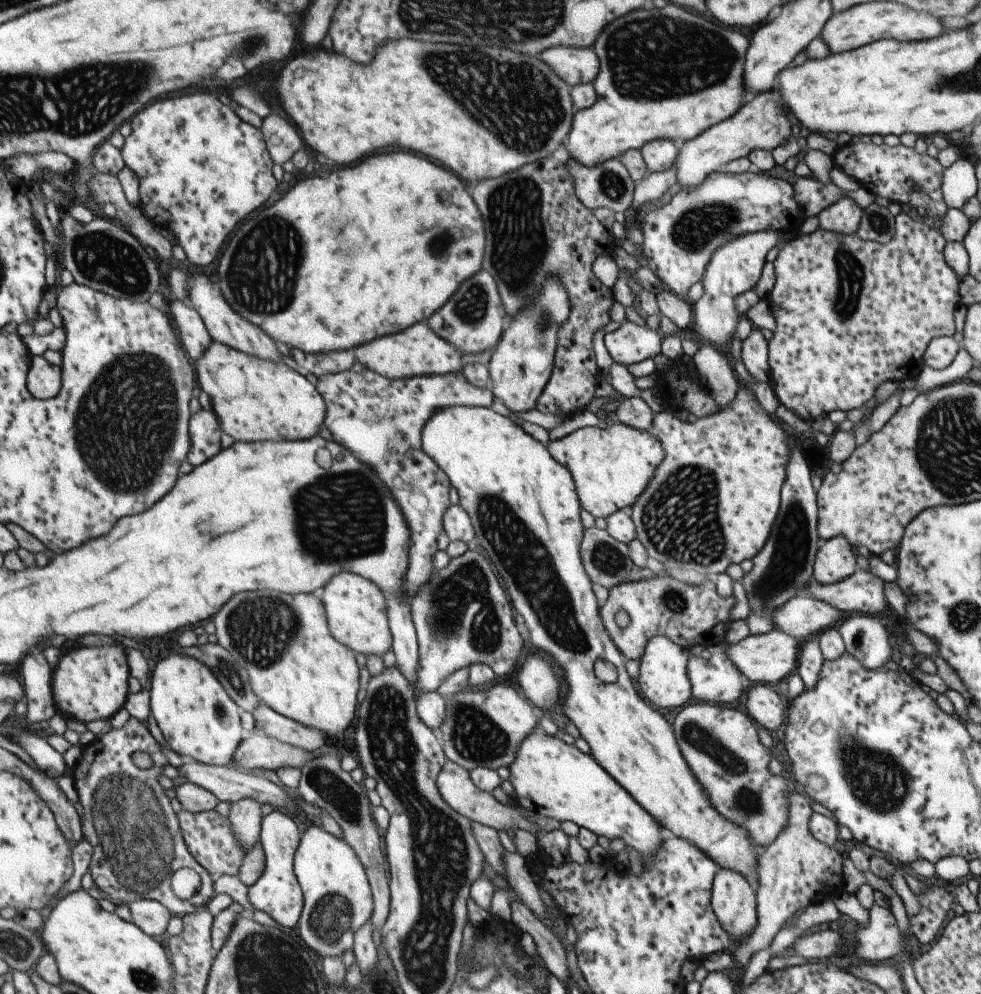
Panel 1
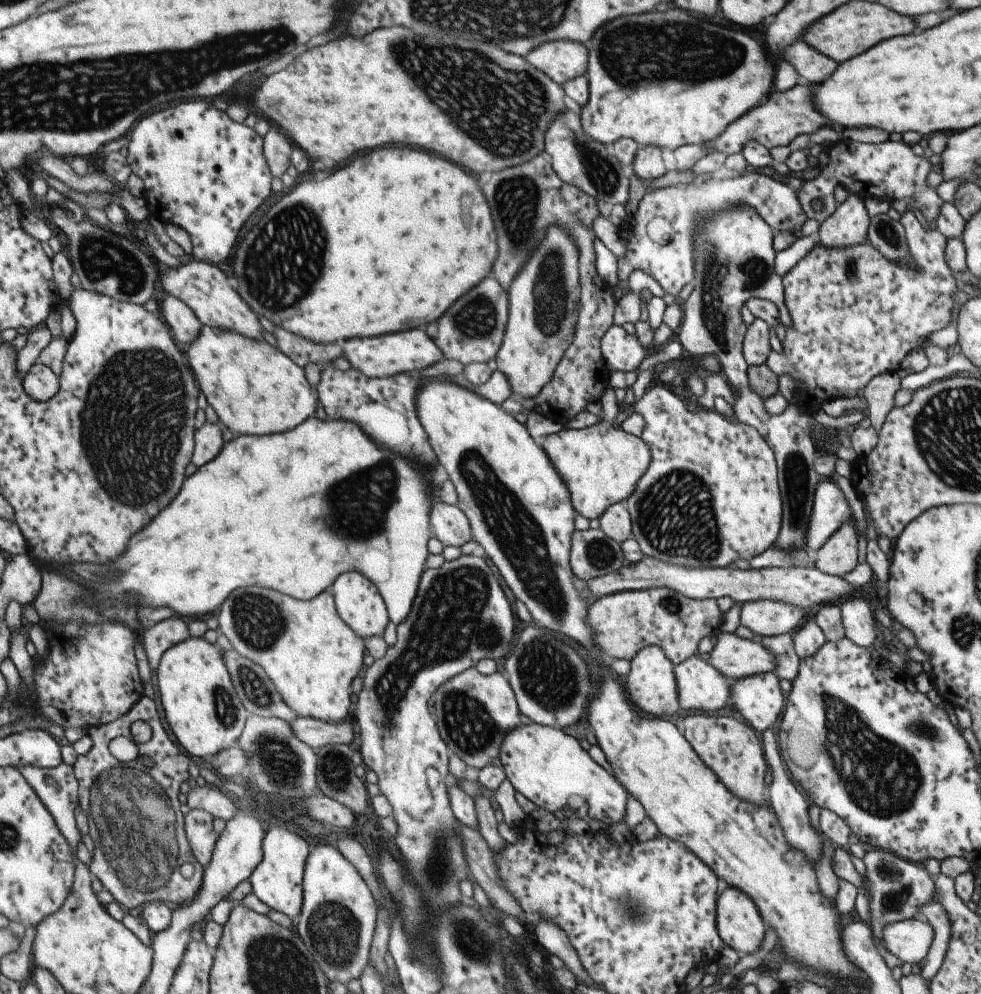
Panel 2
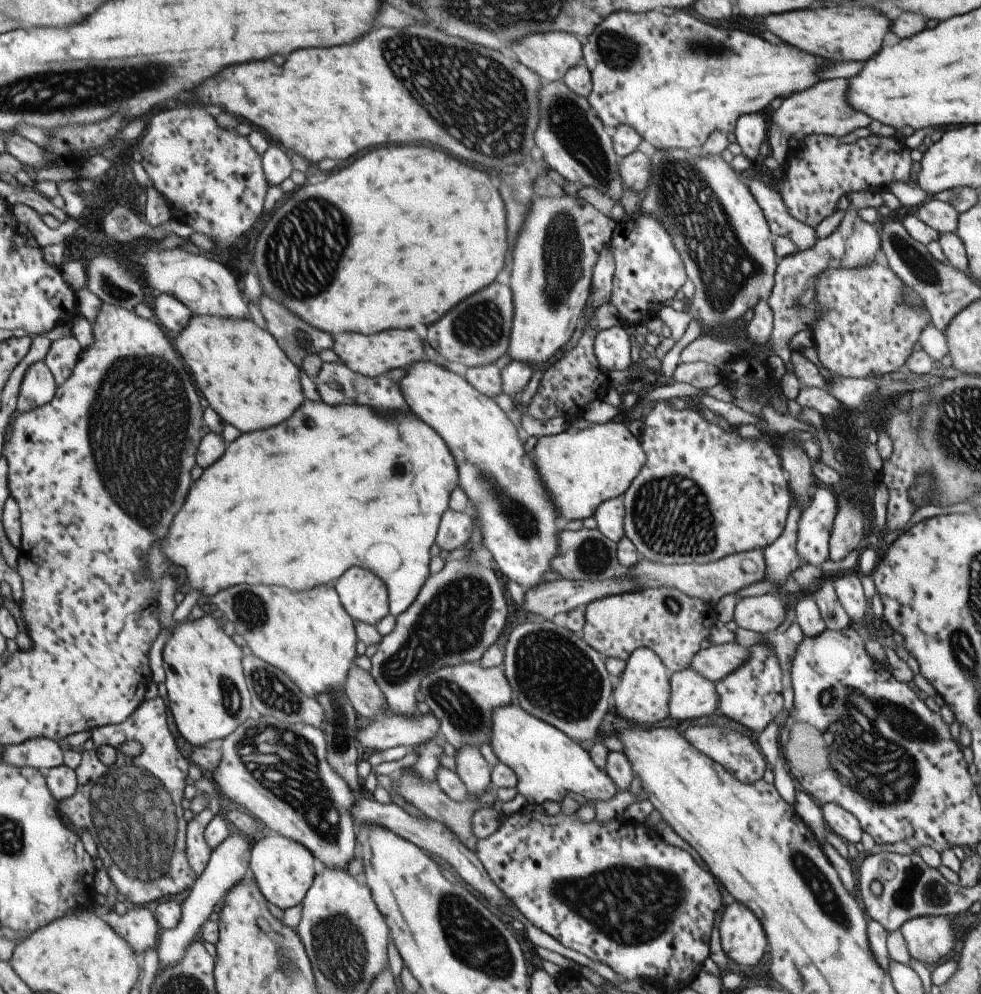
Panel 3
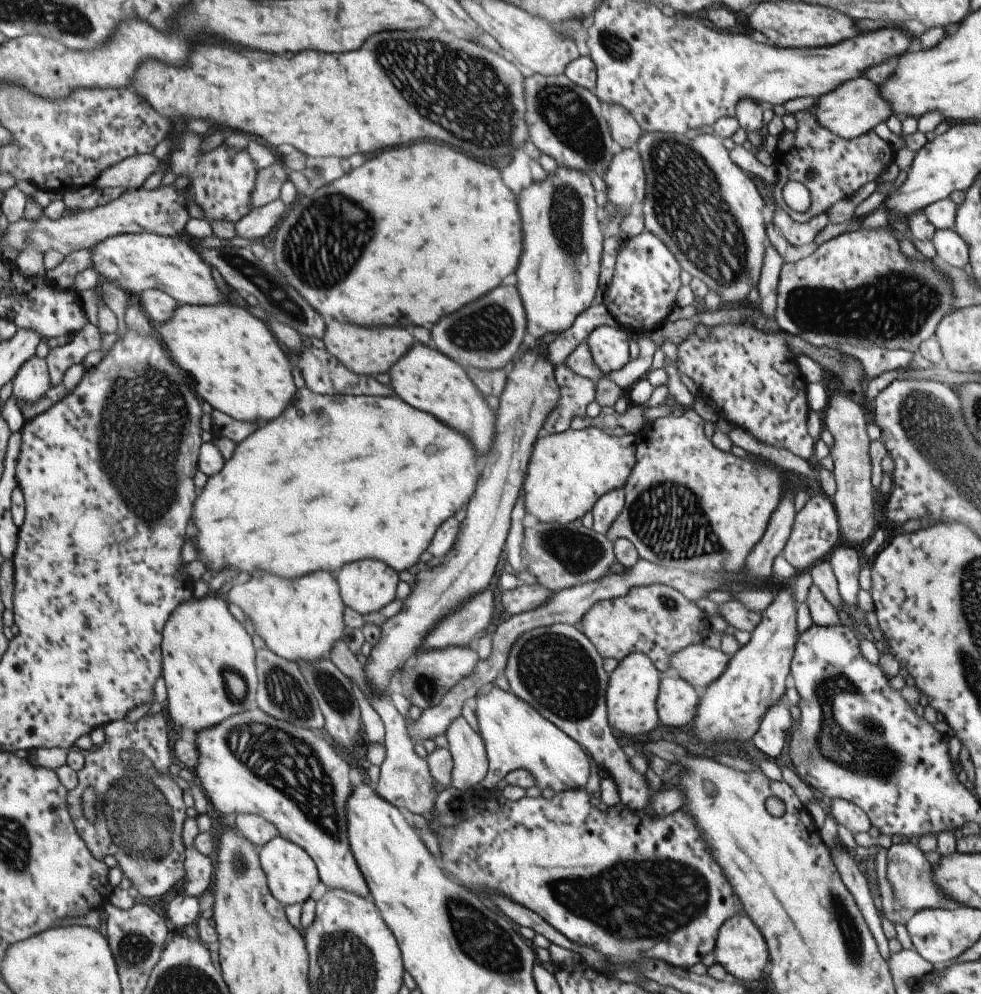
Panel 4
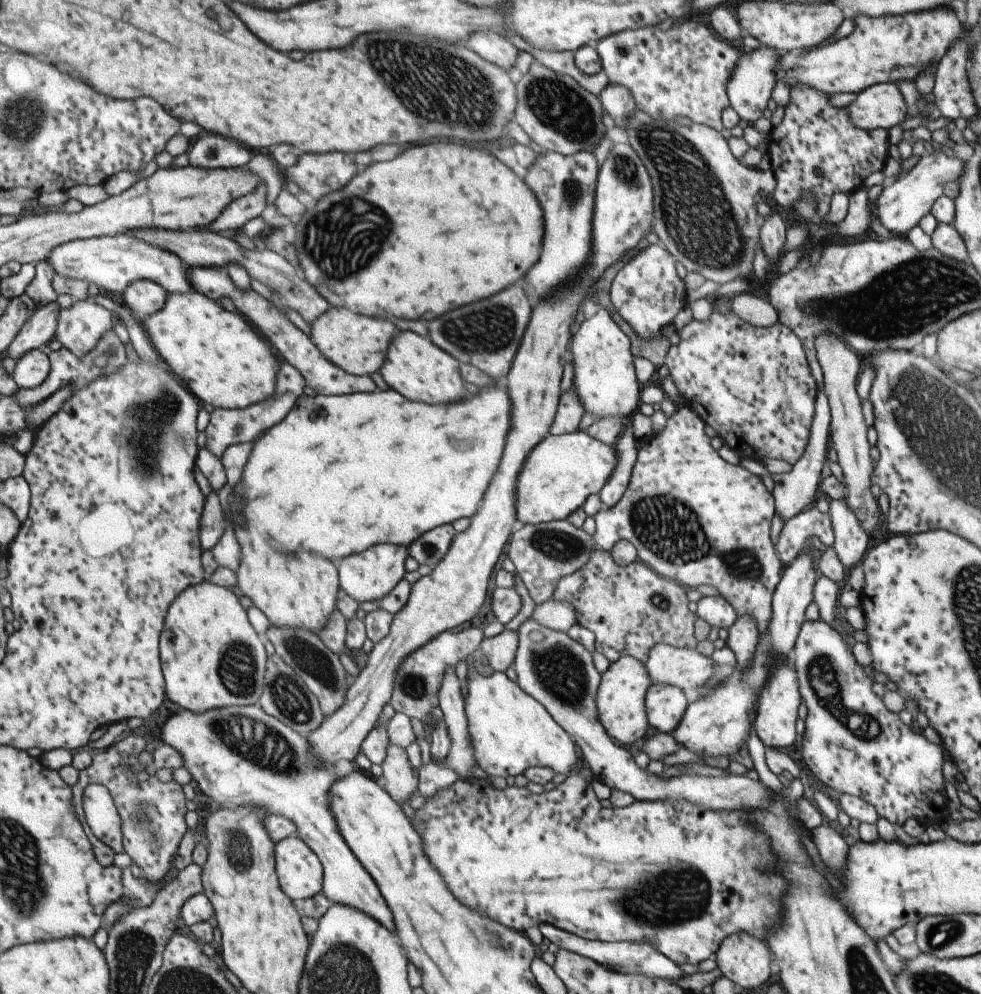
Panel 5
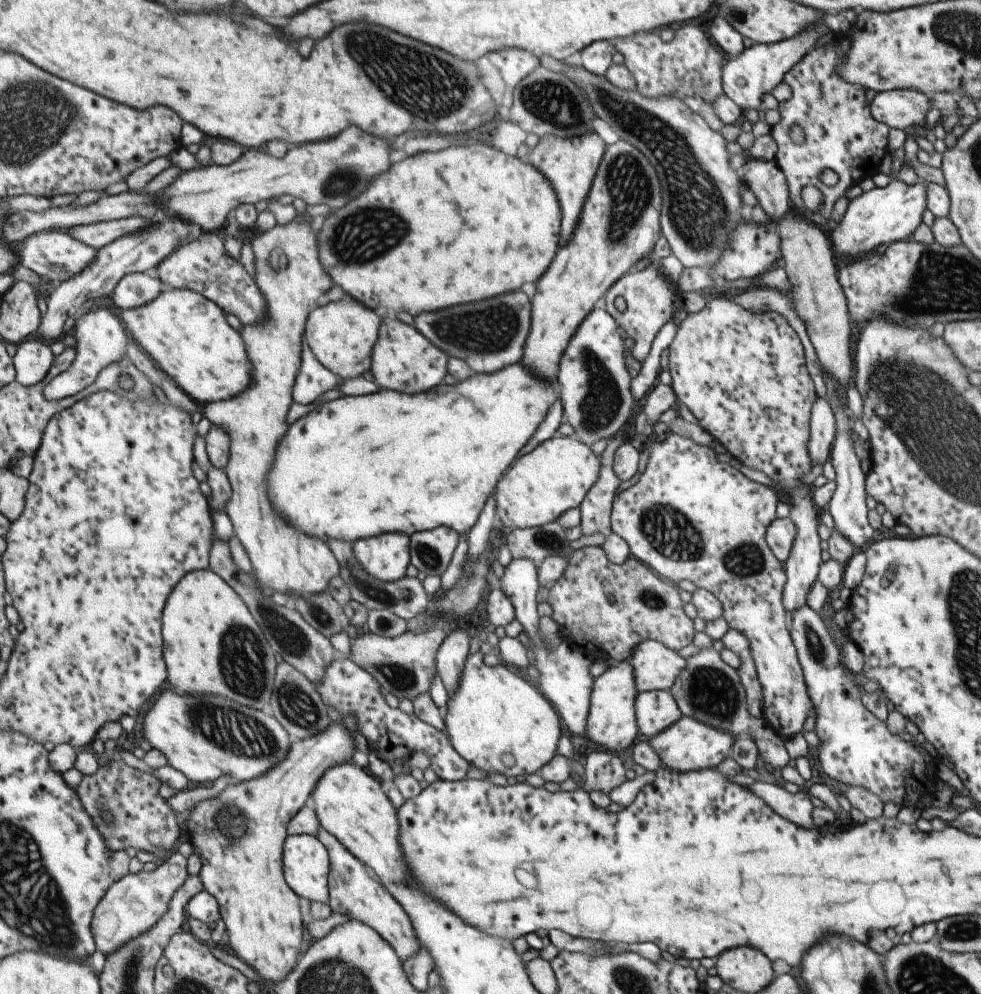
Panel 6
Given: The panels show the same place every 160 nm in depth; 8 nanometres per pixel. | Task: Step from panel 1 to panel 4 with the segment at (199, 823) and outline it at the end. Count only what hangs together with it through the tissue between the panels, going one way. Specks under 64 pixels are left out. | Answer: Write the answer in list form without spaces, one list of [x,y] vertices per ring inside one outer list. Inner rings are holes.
[[[197,846],[187,847],[185,893],[195,897],[205,894],[213,884],[213,872],[216,868],[215,857],[205,856],[203,852],[199,852]]]

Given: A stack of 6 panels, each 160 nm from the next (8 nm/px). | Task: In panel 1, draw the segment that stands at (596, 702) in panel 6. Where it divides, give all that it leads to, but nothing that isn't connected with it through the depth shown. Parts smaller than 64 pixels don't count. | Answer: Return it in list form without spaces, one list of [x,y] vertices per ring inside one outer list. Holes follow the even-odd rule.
[[[651,637],[639,658],[637,686],[645,700],[657,708],[679,708],[691,697],[690,684],[686,673],[688,650],[682,649],[667,637]]]

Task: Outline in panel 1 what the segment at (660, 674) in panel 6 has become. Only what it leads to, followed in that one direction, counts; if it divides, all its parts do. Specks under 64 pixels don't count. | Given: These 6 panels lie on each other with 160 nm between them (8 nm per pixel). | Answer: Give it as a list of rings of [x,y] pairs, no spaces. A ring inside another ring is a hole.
[[[771,629],[760,635],[747,635],[735,643],[727,643],[723,640],[721,644],[731,664],[734,664],[749,682],[765,683],[774,687],[778,681],[785,680],[790,672],[796,670],[801,642],[781,631]]]

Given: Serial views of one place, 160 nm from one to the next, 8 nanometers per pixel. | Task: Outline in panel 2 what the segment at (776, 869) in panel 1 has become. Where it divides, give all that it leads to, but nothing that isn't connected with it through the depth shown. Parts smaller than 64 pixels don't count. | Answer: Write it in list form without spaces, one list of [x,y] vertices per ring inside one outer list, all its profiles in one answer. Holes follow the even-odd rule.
[[[766,728],[762,734],[762,753],[766,760],[766,765],[769,766],[769,770],[772,772],[772,781],[769,784],[768,802],[770,807],[775,813],[776,820],[780,824],[782,831],[784,832],[785,840],[797,850],[804,852],[806,859],[813,863],[818,861],[822,857],[822,837],[818,835],[818,832],[810,825],[808,819],[808,805],[805,802],[805,798],[801,796],[799,790],[795,788],[795,784],[789,780],[789,776],[785,774],[783,770],[783,763],[777,753],[777,742],[775,742],[775,736],[770,728]]]

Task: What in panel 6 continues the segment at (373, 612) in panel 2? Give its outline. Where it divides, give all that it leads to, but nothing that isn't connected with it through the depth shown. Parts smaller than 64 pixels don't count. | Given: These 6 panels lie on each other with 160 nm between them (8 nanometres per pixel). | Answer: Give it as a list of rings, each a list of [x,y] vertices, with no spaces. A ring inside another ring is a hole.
[[[401,532],[363,538],[351,548],[359,568],[379,582],[395,582],[405,576],[410,565],[408,536]]]

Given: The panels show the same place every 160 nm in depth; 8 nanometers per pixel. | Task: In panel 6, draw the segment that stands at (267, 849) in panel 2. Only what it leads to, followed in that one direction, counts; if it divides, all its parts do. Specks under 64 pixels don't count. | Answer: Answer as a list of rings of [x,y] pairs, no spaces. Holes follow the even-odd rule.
[[[307,834],[289,835],[284,844],[284,874],[295,896],[327,904],[329,898],[329,851],[316,837]]]

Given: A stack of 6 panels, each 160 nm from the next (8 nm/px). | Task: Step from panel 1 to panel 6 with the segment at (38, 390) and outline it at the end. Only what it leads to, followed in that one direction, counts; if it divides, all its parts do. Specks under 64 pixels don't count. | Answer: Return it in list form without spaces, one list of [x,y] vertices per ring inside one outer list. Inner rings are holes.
[[[31,338],[17,347],[18,351],[13,358],[16,381],[24,386],[32,386],[46,380],[56,358],[51,346],[39,338]]]

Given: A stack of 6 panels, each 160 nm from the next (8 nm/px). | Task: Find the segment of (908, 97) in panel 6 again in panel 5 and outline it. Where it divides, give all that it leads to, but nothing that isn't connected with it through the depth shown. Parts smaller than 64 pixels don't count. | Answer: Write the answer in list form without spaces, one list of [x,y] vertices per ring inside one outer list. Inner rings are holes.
[[[895,83],[868,86],[847,106],[848,121],[869,131],[886,130],[906,118],[904,96]]]

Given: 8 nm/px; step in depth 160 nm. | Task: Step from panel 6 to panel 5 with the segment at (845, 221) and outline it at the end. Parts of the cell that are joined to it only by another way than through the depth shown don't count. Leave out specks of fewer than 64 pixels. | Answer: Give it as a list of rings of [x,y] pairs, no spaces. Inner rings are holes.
[[[934,146],[926,151],[918,163],[907,170],[905,174],[892,182],[886,182],[880,194],[871,203],[868,201],[868,213],[881,223],[892,236],[905,237],[910,228],[913,228],[922,216],[930,212],[935,199],[942,194],[942,184],[947,181],[956,182],[962,174],[962,164],[958,157],[950,152]]]

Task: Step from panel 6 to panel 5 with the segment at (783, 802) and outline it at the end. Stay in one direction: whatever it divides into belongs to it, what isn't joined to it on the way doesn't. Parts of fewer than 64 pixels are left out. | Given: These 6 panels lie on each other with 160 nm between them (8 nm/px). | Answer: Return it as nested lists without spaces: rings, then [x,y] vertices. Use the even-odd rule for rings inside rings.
[[[525,619],[516,630],[518,645],[513,659],[519,688],[531,698],[540,702],[551,718],[570,736],[575,746],[581,750],[583,760],[593,778],[602,782],[610,790],[628,792],[634,800],[685,799],[707,810],[765,809],[772,796],[768,788],[759,780],[743,776],[706,777],[685,773],[669,780],[641,770],[629,752],[603,730],[599,724],[595,706],[596,690],[600,673],[594,667],[590,653],[566,633],[548,629],[533,619]],[[825,820],[821,825],[806,830],[806,832],[815,844],[819,858],[825,866],[831,866],[831,868],[844,867],[848,845],[839,833],[835,832],[831,826],[826,825]]]

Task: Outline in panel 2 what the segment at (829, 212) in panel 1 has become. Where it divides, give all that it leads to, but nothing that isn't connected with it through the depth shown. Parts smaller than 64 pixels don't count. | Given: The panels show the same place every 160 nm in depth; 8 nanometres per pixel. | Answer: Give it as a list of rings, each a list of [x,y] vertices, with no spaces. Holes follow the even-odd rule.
[[[848,193],[845,201],[837,204],[831,216],[820,224],[817,244],[826,249],[840,249],[867,243],[869,221],[864,201]]]

